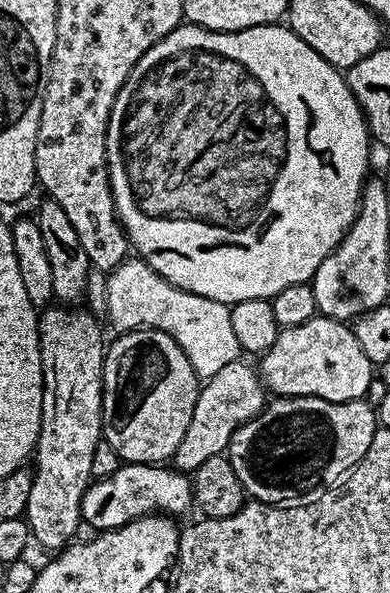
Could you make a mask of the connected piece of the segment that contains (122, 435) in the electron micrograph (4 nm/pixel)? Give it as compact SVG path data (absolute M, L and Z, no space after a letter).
M156 329L119 333L103 354L102 440L117 451L120 462L157 465L174 458L189 419L193 419L201 378L193 371L183 348Z

